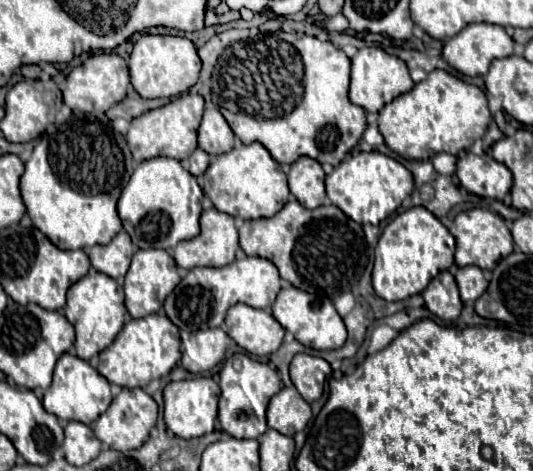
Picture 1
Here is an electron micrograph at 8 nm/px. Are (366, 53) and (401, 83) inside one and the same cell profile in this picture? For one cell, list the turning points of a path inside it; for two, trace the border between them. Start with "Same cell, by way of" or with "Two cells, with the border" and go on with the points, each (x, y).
Same cell, by way of (368, 59)

